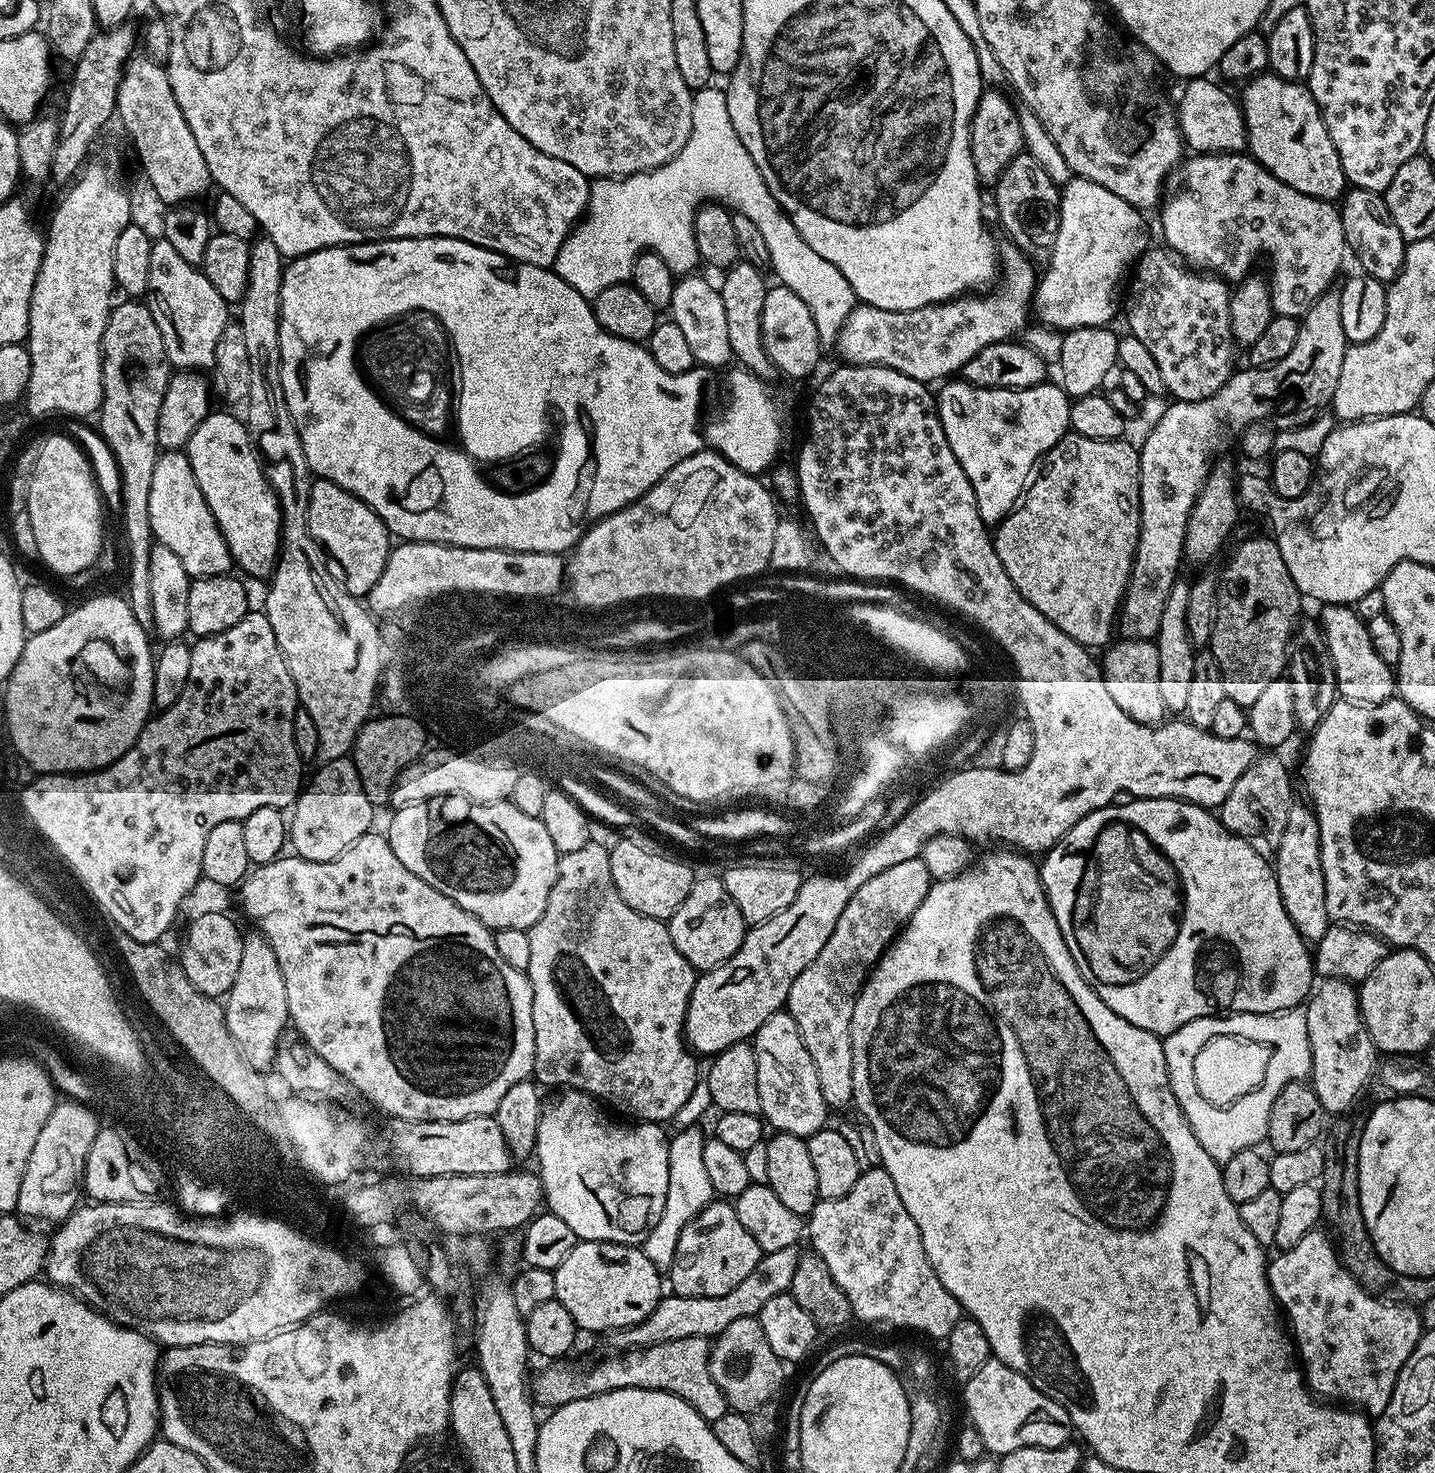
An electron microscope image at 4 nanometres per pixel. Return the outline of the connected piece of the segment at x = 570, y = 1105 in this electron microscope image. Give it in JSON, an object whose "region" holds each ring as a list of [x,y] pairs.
{"region":[[[564,1090],[560,1097],[552,1105],[545,1107],[540,1113],[538,1122],[538,1138],[536,1139],[536,1150],[534,1160],[540,1163],[538,1175],[544,1187],[544,1198],[547,1211],[553,1212],[580,1240],[605,1240],[611,1244],[630,1244],[633,1246],[643,1245],[648,1232],[654,1230],[655,1224],[663,1214],[663,1206],[666,1203],[666,1188],[669,1185],[669,1161],[668,1153],[669,1133],[664,1133],[664,1128],[659,1123],[629,1122],[630,1124],[619,1124],[616,1120],[611,1120],[593,1097],[585,1092]]]}

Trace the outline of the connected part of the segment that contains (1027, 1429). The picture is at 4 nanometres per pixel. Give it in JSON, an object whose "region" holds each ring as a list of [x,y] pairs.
{"region":[[[991,1358],[963,1385],[967,1423],[982,1434],[982,1442],[989,1453],[997,1457],[1018,1450],[1018,1446],[1062,1446],[1073,1439],[1070,1414],[1058,1402],[1038,1391],[1027,1376],[1018,1374],[1002,1361]]]}

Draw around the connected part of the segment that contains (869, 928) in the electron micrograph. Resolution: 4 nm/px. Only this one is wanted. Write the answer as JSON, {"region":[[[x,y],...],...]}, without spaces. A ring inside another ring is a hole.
{"region":[[[917,858],[910,862],[898,862],[898,866],[890,866],[890,870],[882,870],[875,878],[870,878],[862,890],[846,902],[846,910],[842,910],[842,918],[834,926],[834,934],[830,934],[829,942],[834,950],[852,950],[856,962],[876,961],[884,955],[888,945],[899,937],[908,919],[922,906],[922,898],[926,898],[928,889],[934,883],[933,876],[928,873],[924,861]]]}

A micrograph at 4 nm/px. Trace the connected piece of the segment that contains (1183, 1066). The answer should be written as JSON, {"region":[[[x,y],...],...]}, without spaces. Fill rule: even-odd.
{"region":[[[1298,1007],[1288,1012],[1234,1012],[1194,1018],[1194,1022],[1186,1022],[1186,1026],[1178,1026],[1178,1030],[1163,1037],[1170,1090],[1190,1130],[1194,1130],[1194,1138],[1198,1138],[1202,1150],[1206,1150],[1206,1154],[1210,1154],[1210,1158],[1214,1158],[1217,1164],[1223,1166],[1227,1160],[1234,1158],[1234,1154],[1238,1154],[1238,1150],[1263,1145],[1268,1135],[1270,1106],[1274,1106],[1274,1098],[1282,1094],[1282,1086],[1295,1080],[1307,1081],[1311,1077],[1312,1059],[1304,1014],[1305,1009]],[[1216,1036],[1242,1036],[1249,1040],[1261,1040],[1272,1050],[1260,1087],[1227,1106],[1206,1102],[1194,1082],[1194,1058],[1198,1058],[1198,1050],[1202,1050],[1202,1046],[1206,1046],[1206,1042]]]}

